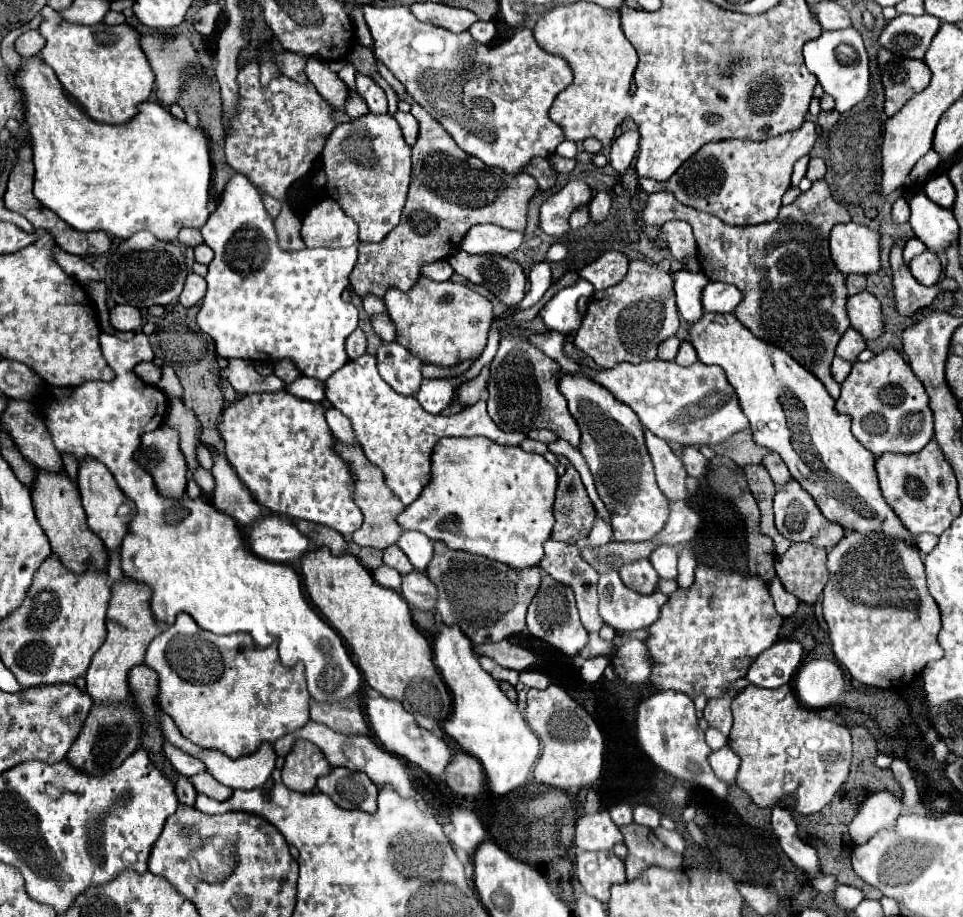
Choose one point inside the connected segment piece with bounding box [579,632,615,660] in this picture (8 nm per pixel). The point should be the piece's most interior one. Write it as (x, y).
(596, 647)

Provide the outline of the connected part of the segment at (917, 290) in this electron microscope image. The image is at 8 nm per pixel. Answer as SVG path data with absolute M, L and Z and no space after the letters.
M901 236L899 242L893 244L889 260L891 260L891 270L893 270L893 288L895 288L895 302L897 310L901 316L911 316L919 308L929 306L931 300L937 296L937 288L927 288L921 286L909 272L909 266L903 260L903 248L909 238Z

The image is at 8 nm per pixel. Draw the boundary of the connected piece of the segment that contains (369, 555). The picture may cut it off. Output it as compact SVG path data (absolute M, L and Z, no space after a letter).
M361 548L361 552L359 552L359 556L357 556L359 560L361 560L361 564L363 566L367 566L371 572L377 568L377 566L381 566L383 564L383 552L381 550L373 550L373 548Z

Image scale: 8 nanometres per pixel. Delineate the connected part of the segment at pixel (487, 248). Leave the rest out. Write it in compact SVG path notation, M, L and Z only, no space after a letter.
M478 224L471 227L461 240L461 248L469 254L511 254L523 242L524 234L504 229L494 224Z

